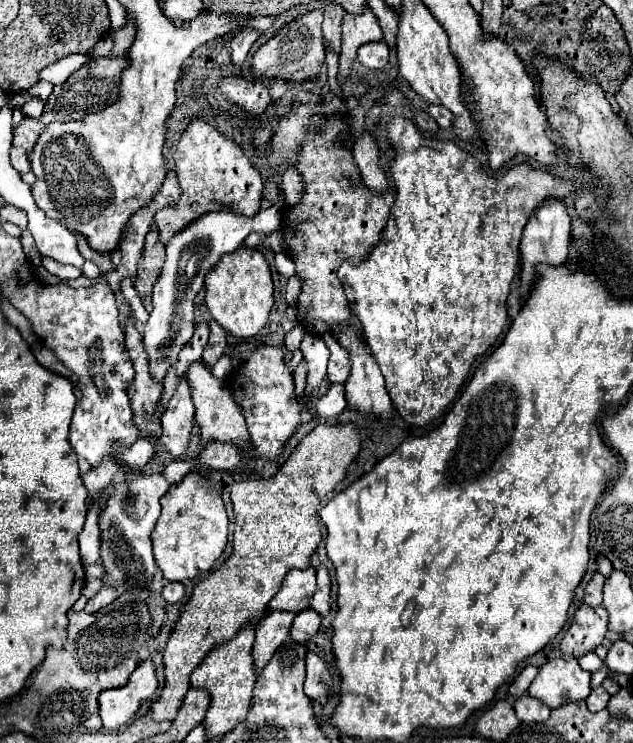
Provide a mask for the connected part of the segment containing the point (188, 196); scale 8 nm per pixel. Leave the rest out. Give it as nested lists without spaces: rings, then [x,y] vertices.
[[[198,119],[188,123],[176,145],[174,163],[180,177],[182,195],[178,203],[164,207],[154,215],[162,243],[208,211],[232,209],[244,217],[254,217],[258,213],[262,199],[262,175],[242,153],[242,149],[232,139],[216,131],[216,127]]]

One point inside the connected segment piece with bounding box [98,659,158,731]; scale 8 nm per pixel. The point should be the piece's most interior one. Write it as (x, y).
(116, 707)

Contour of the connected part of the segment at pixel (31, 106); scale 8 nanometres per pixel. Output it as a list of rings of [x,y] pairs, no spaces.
[[[32,98],[22,105],[22,115],[24,117],[40,117],[44,112],[44,104],[37,98]]]

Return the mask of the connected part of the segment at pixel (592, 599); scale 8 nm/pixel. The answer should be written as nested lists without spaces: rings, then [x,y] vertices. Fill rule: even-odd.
[[[598,571],[594,573],[594,577],[590,579],[590,583],[584,589],[584,603],[590,607],[596,607],[602,603],[602,587],[604,587],[604,575],[600,575]]]

